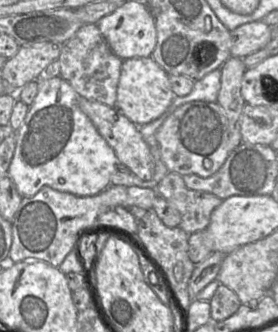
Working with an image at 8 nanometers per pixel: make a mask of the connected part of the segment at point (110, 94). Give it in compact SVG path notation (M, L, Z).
M84 24L66 41L58 57L60 77L82 97L116 107L122 61L108 46L97 24Z

